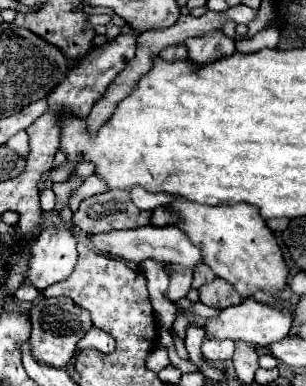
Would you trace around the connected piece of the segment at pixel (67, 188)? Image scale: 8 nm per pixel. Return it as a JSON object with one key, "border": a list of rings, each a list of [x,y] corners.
{"border":[[[75,175],[62,183],[55,183],[52,186],[52,190],[56,196],[55,210],[60,211],[63,206],[68,205],[68,200],[71,193],[79,188],[83,183],[83,180]]]}

